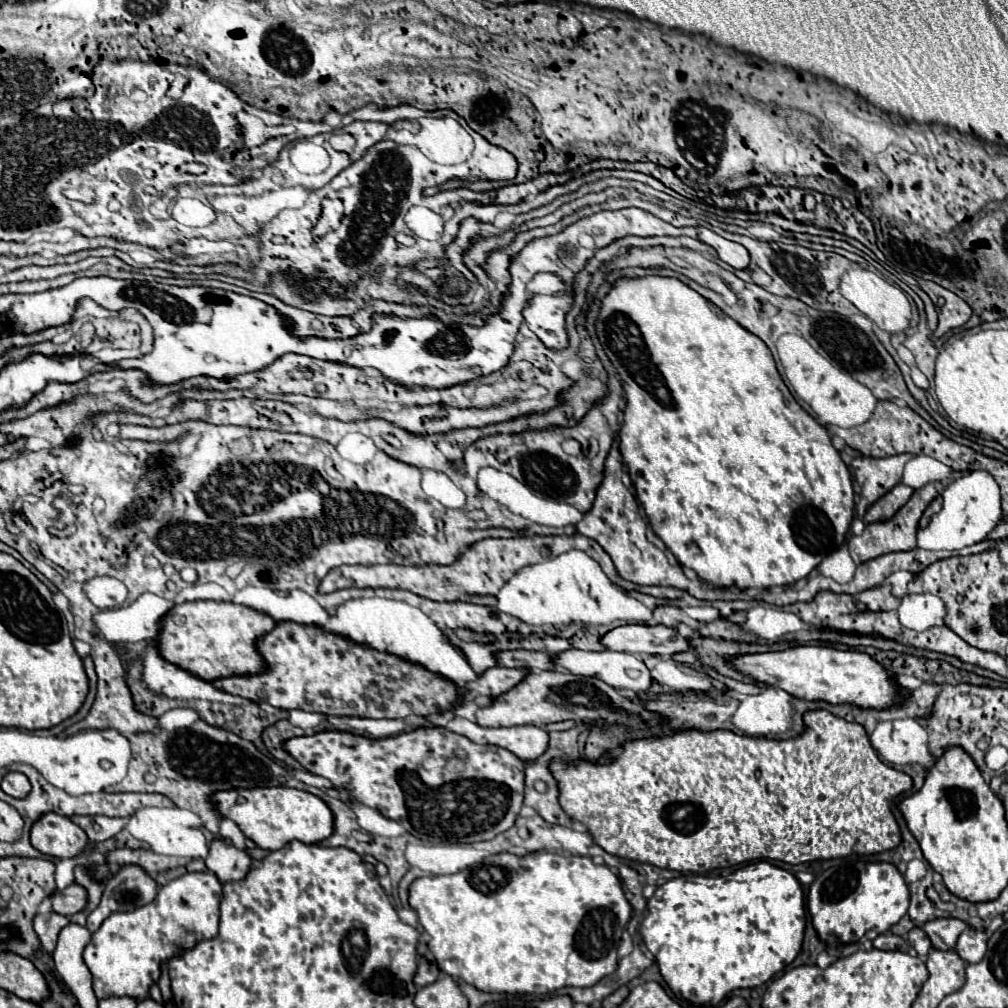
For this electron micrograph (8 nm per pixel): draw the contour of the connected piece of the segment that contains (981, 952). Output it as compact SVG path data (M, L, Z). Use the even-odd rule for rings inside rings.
M967 928L955 946L955 952L967 962L967 964L975 964L985 956L987 950L987 936L985 930L975 930L975 928Z

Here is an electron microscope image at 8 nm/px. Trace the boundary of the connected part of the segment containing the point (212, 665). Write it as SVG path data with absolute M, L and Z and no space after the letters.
M213 600L185 602L177 604L165 616L159 650L167 662L189 670L207 682L231 676L255 676L267 670L267 664L257 650L257 642L275 626L277 622L271 616L249 606Z

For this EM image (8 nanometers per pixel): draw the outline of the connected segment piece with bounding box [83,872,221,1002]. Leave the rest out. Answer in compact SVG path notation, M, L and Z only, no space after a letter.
M193 872L171 880L153 902L133 912L113 912L85 946L83 958L93 974L93 990L99 1000L129 996L137 1002L149 998L149 988L159 982L161 964L217 936L221 882L211 872Z

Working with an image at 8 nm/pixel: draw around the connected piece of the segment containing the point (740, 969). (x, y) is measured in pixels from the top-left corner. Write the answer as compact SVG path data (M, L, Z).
M757 862L757 864L749 864L741 870L737 870L733 874L731 880L725 880L721 876L717 878L711 878L711 876L699 876L699 874L687 874L687 876L679 876L679 878L673 878L669 882L665 882L663 886L659 886L655 890L655 894L647 900L647 916L645 920L641 922L639 926L639 934L647 946L647 950L655 956L655 962L661 970L661 976L665 978L667 986L671 988L673 994L681 994L687 1002L691 1004L697 1004L697 1006L717 1006L719 1002L723 1002L733 990L739 990L739 988L755 988L755 986L761 986L765 984L767 980L771 980L775 974L779 974L781 970L785 970L785 966L789 966L799 950L801 950L801 942L803 942L803 932L805 932L805 902L803 902L803 888L799 884L799 880L783 870L783 868L777 868L769 862Z

